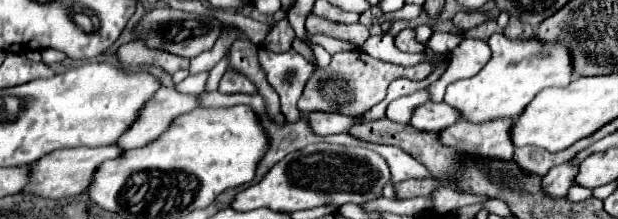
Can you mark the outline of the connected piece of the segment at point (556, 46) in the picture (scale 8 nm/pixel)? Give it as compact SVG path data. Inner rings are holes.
M493 34L489 44L493 44L493 56L487 66L479 74L451 84L445 94L445 102L461 110L469 122L515 118L543 88L567 86L573 80L573 58L563 42L541 42L535 36L511 40L505 34Z

